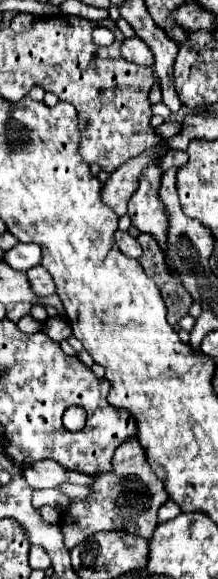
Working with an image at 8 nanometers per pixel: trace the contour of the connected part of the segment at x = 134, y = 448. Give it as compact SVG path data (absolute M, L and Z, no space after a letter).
M127 440L127 444L121 444L113 456L113 472L95 476L95 484L89 488L89 498L73 500L69 506L67 512L71 518L65 526L61 526L65 546L71 550L99 530L123 530L127 534L137 534L151 540L157 526L157 510L165 504L165 500L167 490L163 488L163 480L157 478L155 470L147 462L139 440Z

